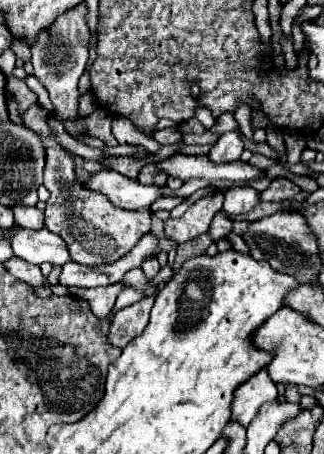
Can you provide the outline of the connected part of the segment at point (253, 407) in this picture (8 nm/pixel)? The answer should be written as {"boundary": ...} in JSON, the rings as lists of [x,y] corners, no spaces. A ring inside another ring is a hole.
{"boundary":[[[260,370],[256,376],[246,380],[242,386],[236,388],[234,402],[232,402],[232,422],[242,424],[244,428],[254,420],[260,404],[274,402],[278,398],[276,384],[270,380],[266,370]]]}

